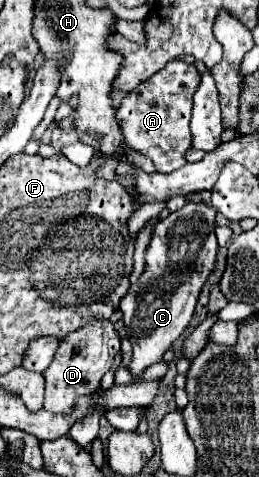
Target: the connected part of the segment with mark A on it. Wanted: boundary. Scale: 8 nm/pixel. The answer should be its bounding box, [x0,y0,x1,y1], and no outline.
[117,59,201,173]

